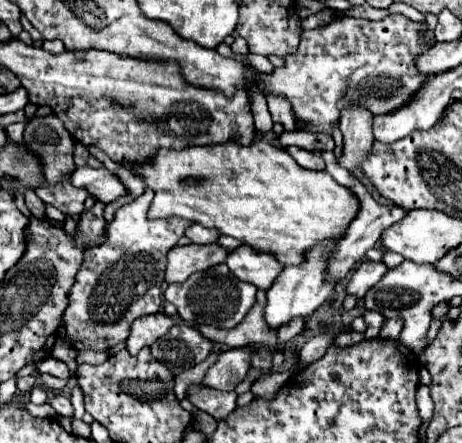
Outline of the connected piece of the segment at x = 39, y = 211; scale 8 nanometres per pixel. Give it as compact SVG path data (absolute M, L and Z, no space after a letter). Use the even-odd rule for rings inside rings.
M25 192L25 204L27 204L31 216L37 216L37 220L45 220L47 218L45 204L41 202L41 198L35 196L35 192Z

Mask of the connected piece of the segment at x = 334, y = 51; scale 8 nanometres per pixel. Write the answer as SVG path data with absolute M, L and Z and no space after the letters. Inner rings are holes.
M391 14L379 22L359 18L335 18L325 26L303 30L299 52L285 58L285 68L277 68L273 74L259 76L255 84L263 92L269 90L287 96L295 118L305 120L311 130L331 134L331 126L339 120L341 108L345 108L345 104L365 104L371 114L377 116L391 112L393 108L401 108L401 104L405 104L405 100L409 100L409 96L417 92L417 88L425 82L427 76L417 74L417 68L413 68L413 58L429 50L429 46L425 44L425 32L425 24L411 22L401 14Z

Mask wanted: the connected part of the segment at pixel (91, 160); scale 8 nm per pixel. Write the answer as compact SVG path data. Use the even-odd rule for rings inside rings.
M75 142L74 162L76 165L88 165L93 168L102 167L102 163L92 156L87 148L78 142Z

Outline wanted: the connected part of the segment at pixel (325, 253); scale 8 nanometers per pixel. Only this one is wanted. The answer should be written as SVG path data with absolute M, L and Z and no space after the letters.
M325 244L325 248L317 248L317 252L309 252L305 264L299 266L287 266L283 274L277 278L277 282L267 292L267 304L265 304L265 322L271 330L277 330L285 324L289 324L293 318L307 318L311 316L333 292L333 284L325 284L325 268L323 264L329 260L329 252L337 248L337 244Z

